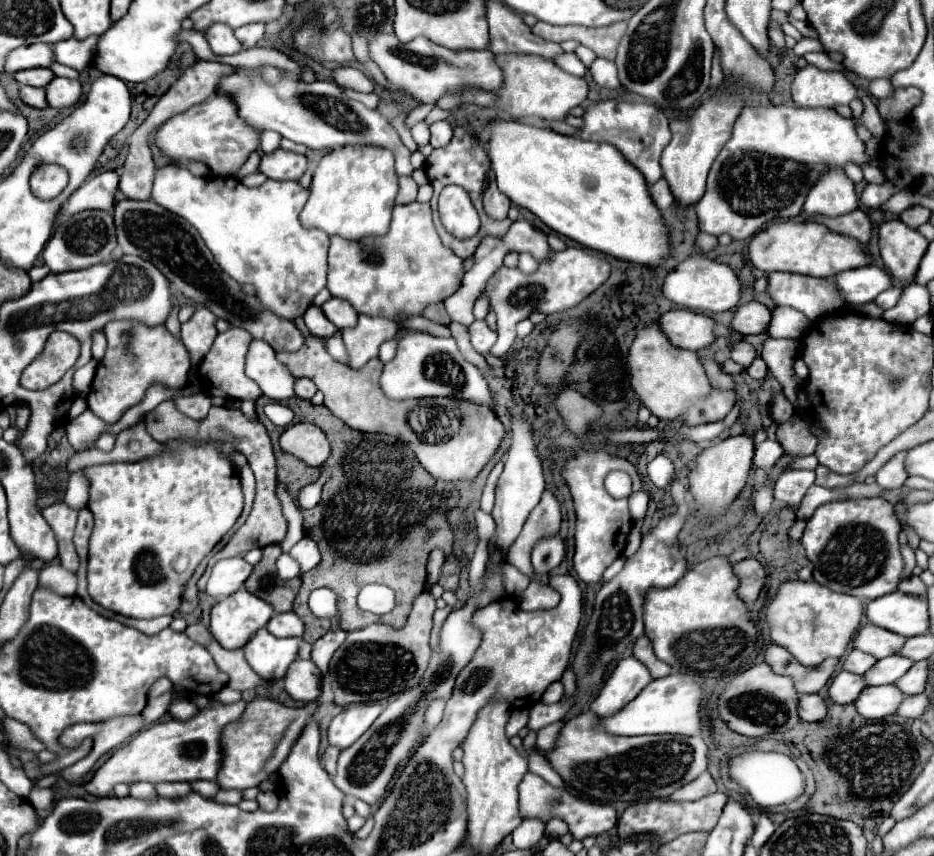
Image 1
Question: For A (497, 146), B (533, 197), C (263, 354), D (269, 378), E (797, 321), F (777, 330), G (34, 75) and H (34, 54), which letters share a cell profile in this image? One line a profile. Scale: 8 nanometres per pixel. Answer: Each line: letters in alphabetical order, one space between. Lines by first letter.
A B
C D
E F
G
H

